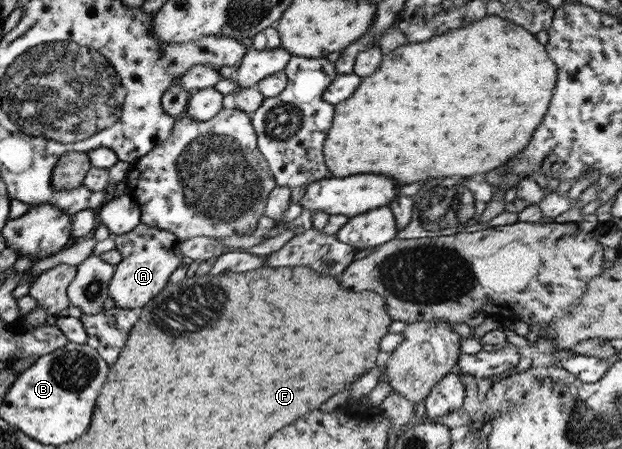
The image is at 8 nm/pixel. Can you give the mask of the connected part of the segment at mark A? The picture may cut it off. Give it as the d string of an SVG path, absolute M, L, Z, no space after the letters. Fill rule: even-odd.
M139 223L129 233L117 236L114 241L123 260L115 266L108 294L117 308L125 310L145 308L145 305L170 283L172 273L182 265L184 256L180 251L181 241L171 232L144 223Z

